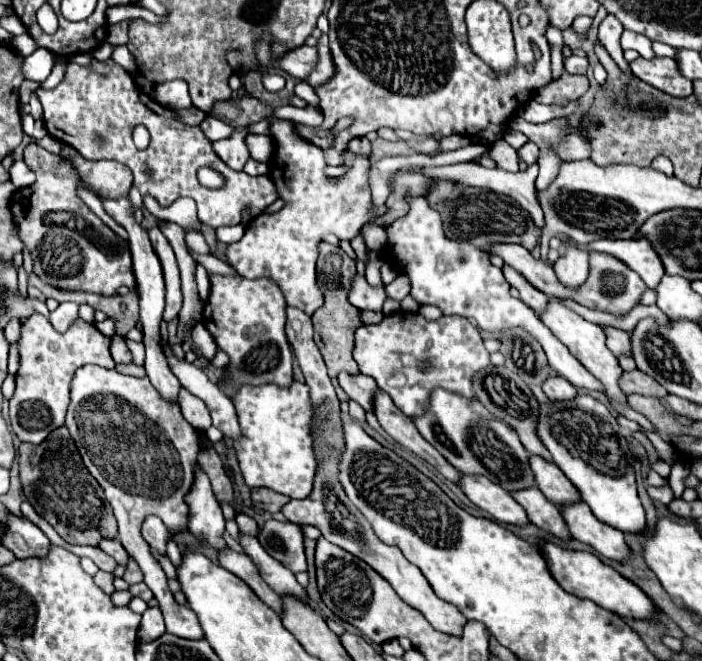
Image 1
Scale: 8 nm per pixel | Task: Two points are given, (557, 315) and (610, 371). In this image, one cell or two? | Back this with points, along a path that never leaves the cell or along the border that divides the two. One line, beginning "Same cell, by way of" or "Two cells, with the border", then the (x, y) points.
Same cell, by way of (585, 343)

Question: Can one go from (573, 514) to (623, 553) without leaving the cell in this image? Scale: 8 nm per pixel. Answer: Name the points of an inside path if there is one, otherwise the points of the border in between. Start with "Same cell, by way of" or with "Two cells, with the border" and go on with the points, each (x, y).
Same cell, by way of (581, 516)

